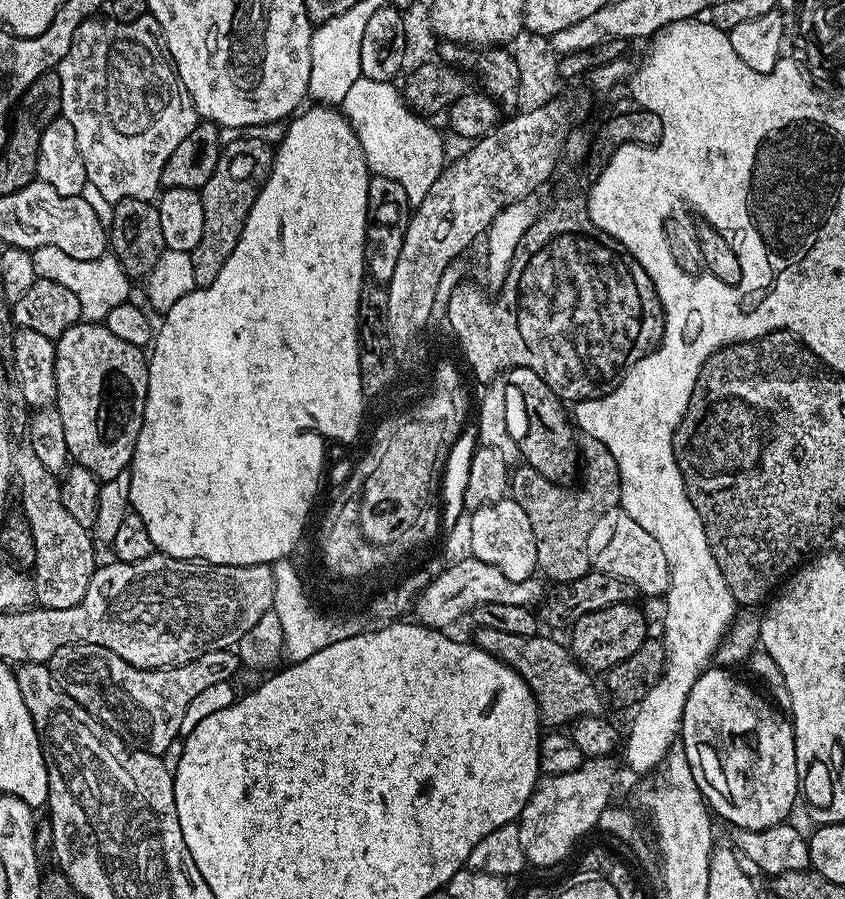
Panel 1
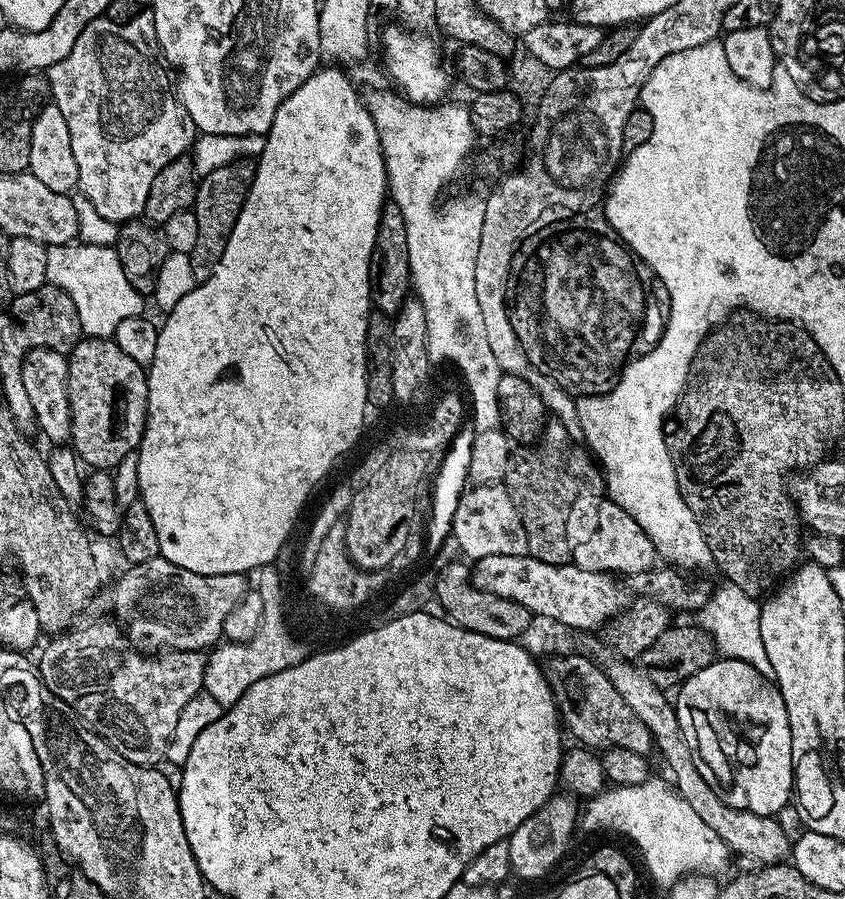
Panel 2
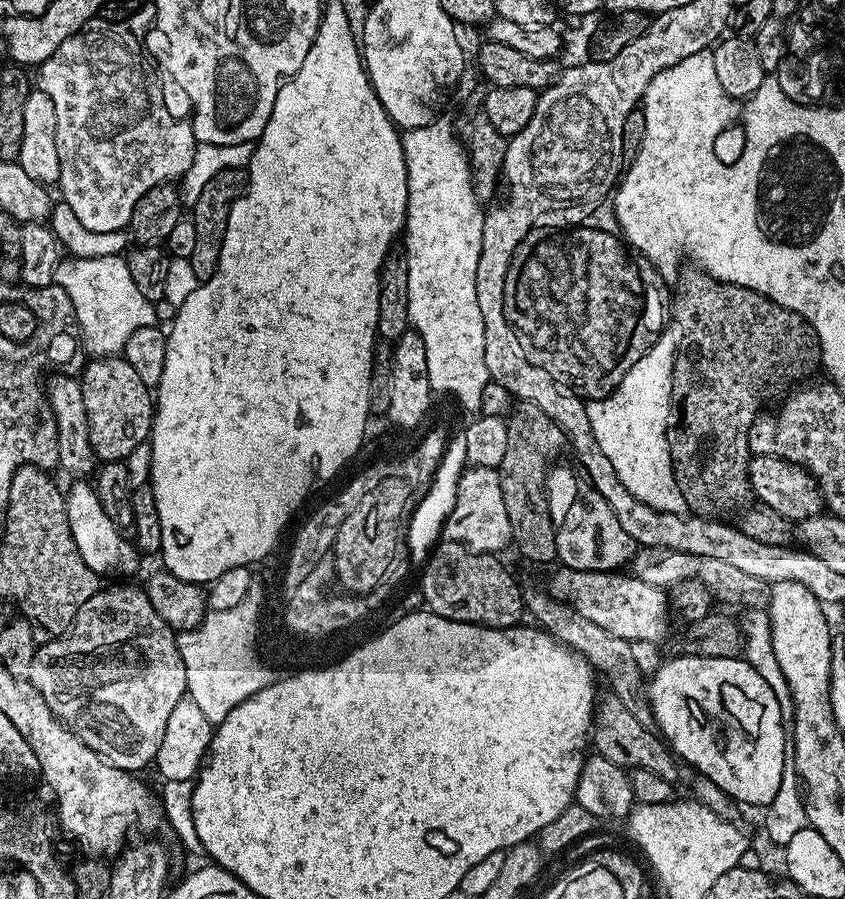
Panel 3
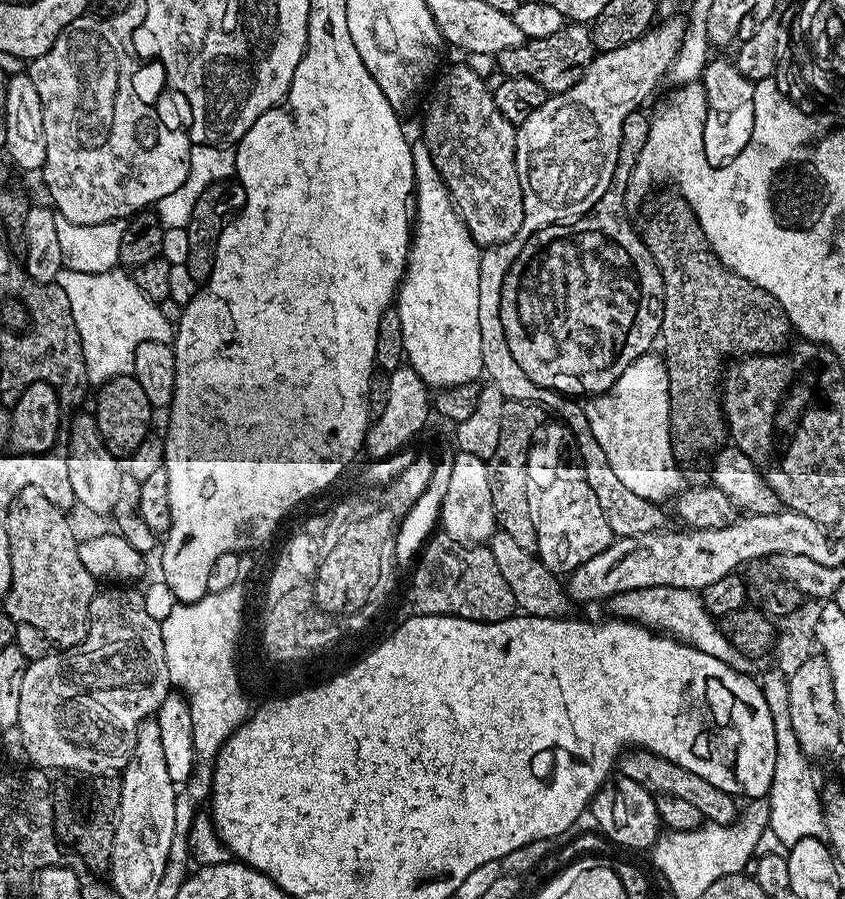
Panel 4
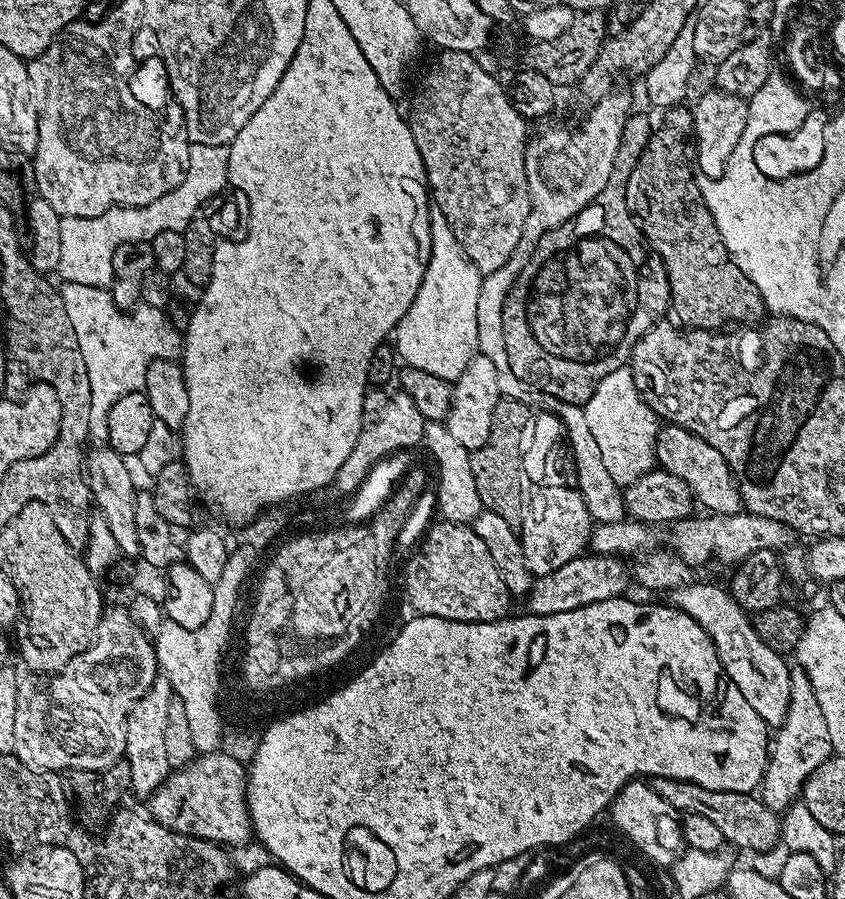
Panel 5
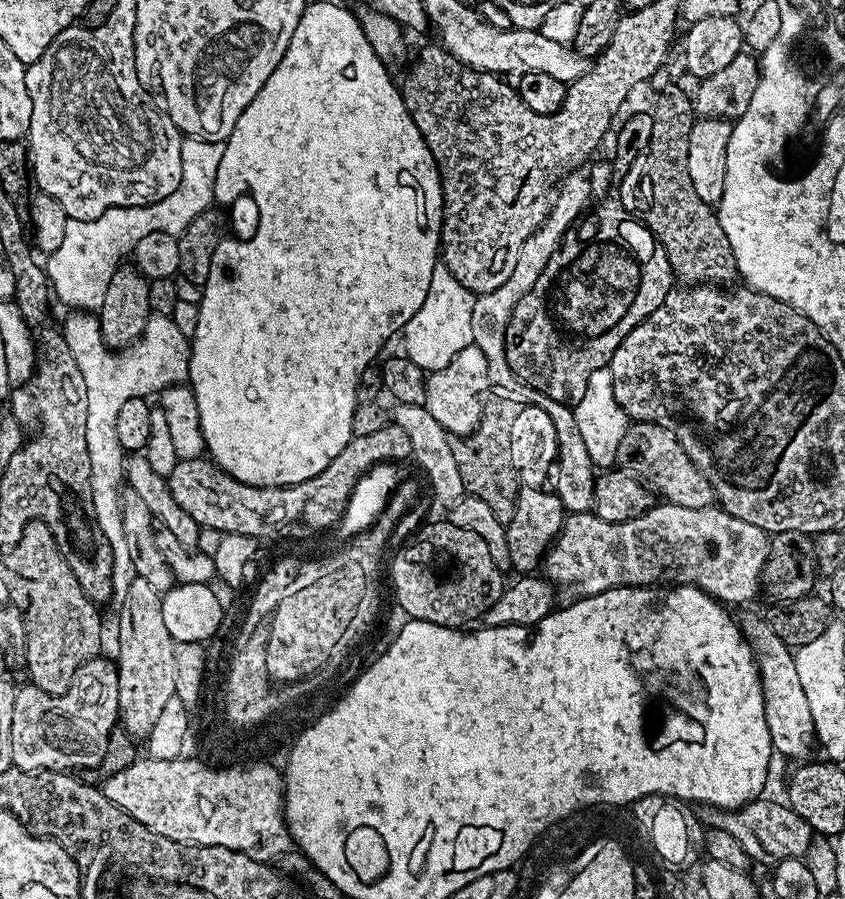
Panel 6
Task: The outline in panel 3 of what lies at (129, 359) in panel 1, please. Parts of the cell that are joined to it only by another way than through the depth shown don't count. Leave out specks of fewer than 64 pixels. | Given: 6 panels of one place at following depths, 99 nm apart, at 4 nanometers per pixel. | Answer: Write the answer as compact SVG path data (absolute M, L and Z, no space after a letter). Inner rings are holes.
M123 355L102 356L87 361L84 373L79 373L78 379L82 386L82 402L86 402L86 418L90 426L90 446L93 457L97 461L123 460L134 450L134 446L145 443L152 431L152 413L154 411L154 396L147 386L138 378L134 366L126 362Z

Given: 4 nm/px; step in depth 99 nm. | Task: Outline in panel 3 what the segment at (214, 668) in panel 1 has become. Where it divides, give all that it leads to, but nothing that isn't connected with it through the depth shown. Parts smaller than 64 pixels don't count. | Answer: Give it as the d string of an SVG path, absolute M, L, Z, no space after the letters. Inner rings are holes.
M101 587L99 592L93 594L86 602L82 602L82 610L78 610L71 628L64 635L48 638L45 641L45 644L43 641L37 647L27 679L32 687L38 690L38 694L42 694L46 706L51 712L56 713L56 717L64 723L64 727L70 729L78 738L82 738L82 742L86 742L86 746L90 746L94 751L100 753L101 756L107 758L114 767L123 768L124 771L133 774L139 773L141 771L139 768L144 768L147 764L149 767L155 761L158 748L162 746L162 738L166 735L166 722L170 722L170 713L174 710L174 706L178 706L180 699L187 693L188 683L186 682L186 666L182 662L177 633L156 613L148 598L147 591L143 587Z

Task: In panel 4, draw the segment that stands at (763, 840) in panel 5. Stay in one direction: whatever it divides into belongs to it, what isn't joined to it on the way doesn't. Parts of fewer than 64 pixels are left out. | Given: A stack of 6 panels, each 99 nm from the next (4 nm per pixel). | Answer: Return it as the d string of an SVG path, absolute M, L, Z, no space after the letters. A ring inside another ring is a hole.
M643 750L625 751L618 761L618 772L619 775L630 778L630 782L638 782L638 786L642 786L656 796L686 798L686 802L691 802L711 823L732 824L738 817L737 797L718 790L718 786L706 782L706 778L698 778L698 774L694 774L691 768L678 766L653 752Z

